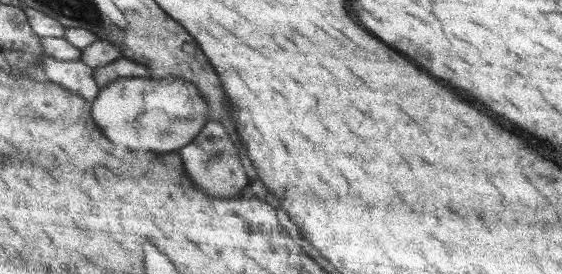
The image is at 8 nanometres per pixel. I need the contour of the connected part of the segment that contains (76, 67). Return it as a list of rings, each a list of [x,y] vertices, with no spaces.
[[[42,56],[40,68],[50,82],[57,83],[72,93],[80,93],[86,99],[94,99],[99,87],[93,78],[93,68],[78,60],[60,61],[52,56]]]

